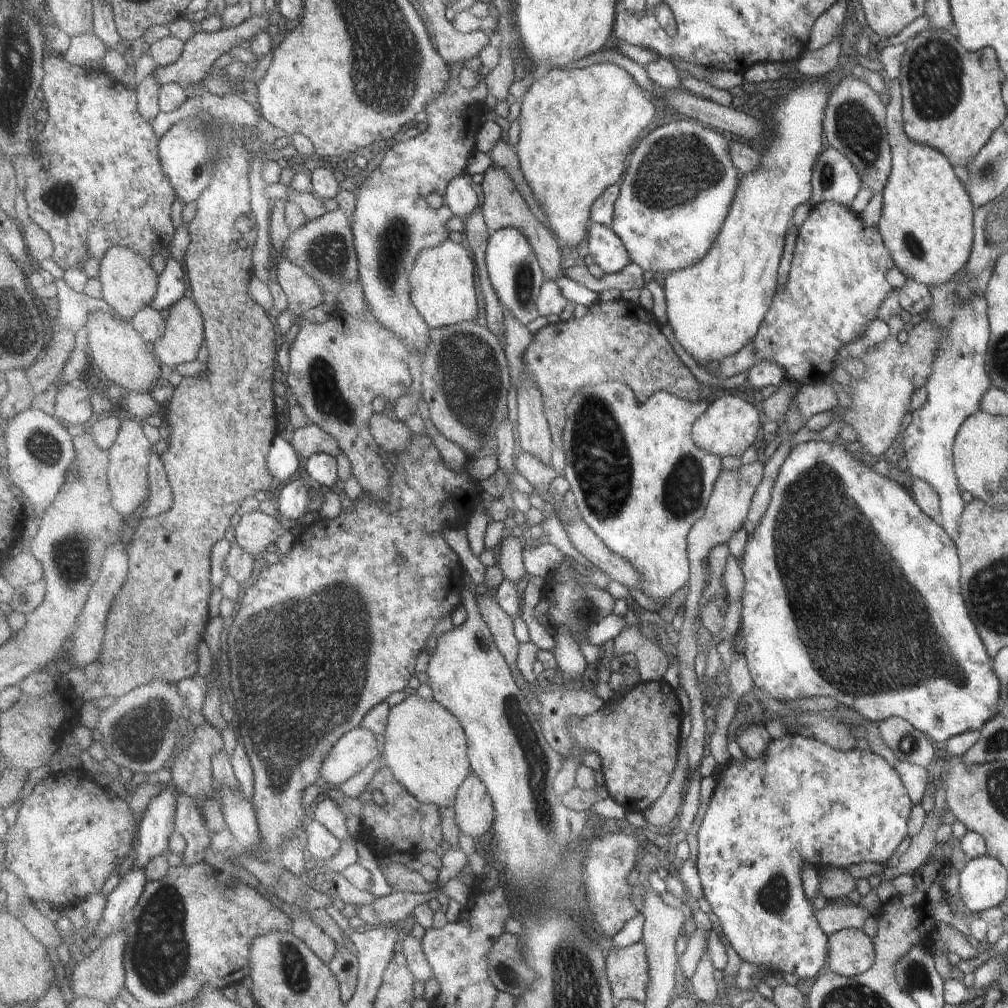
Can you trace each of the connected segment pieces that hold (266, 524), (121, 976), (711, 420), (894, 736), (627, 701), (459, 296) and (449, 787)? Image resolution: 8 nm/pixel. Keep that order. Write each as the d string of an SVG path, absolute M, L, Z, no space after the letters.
M257 510L241 516L235 527L236 544L241 545L255 558L266 554L267 548L275 544L287 531L275 517Z
M123 928L119 933L107 939L98 951L91 953L91 956L87 957L82 963L77 964L72 972L72 992L74 997L99 999L110 1005L115 999L119 999L119 994L121 994L121 990L123 990L126 983L124 952L127 939L128 934L126 933L125 928Z
M725 393L708 405L707 410L693 425L693 440L703 452L723 458L723 456L741 456L753 442L759 430L759 414L751 403L747 404L739 396Z
M889 717L875 723L887 748L898 761L928 768L935 754L928 738L901 717Z
M664 680L647 681L623 694L613 710L603 707L584 718L573 715L566 727L579 749L594 752L602 759L601 771L611 798L625 811L643 813L664 795L673 780L684 714L675 689Z
M447 239L440 247L429 247L420 252L416 260L416 267L412 272L412 299L417 310L431 328L445 328L467 322L477 322L479 306L475 294L475 262L471 260L469 252L459 243Z
M408 691L403 701L391 707L383 736L385 742L382 762L394 772L397 780L401 781L401 784L404 784L405 788L408 788L409 792L412 792L413 796L422 803L453 807L461 785L472 771L468 755L469 739L460 720L434 698L427 700L414 691Z

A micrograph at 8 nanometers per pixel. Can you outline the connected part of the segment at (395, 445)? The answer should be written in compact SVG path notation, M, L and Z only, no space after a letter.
M377 413L372 416L370 426L377 444L386 452L397 455L409 448L413 433L403 421L395 422Z

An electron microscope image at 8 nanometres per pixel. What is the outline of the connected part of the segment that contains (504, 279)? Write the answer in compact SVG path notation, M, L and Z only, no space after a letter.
M516 228L494 232L488 242L486 263L493 288L504 308L510 310L523 326L537 320L541 315L538 300L547 276L526 235Z

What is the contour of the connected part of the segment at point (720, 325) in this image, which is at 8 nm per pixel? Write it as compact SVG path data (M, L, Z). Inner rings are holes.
M823 76L796 79L798 88L780 98L779 106L772 110L774 125L769 134L765 134L763 146L767 151L760 154L762 168L749 176L738 174L740 182L737 196L709 252L692 267L668 273L664 280L667 324L673 338L698 366L721 362L722 358L741 350L755 336L776 288L777 264L781 258L785 232L791 224L793 209L811 198L811 171L816 156L822 150L821 121L830 90L823 88Z

